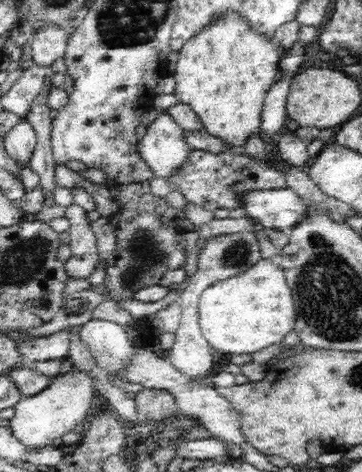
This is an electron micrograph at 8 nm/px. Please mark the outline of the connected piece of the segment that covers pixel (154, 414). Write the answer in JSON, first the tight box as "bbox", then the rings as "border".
{"bbox":[135,388,178,422],"border":[[[143,388],[136,394],[135,406],[142,419],[161,422],[178,416],[173,394],[166,390]]]}

